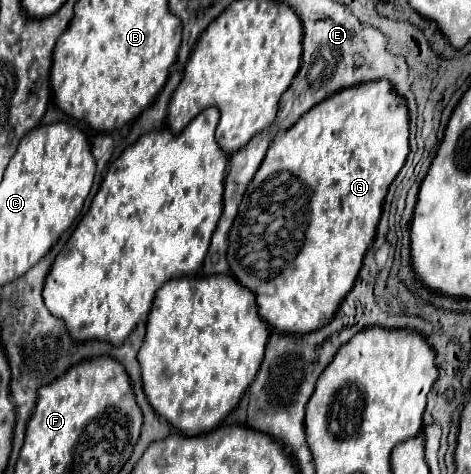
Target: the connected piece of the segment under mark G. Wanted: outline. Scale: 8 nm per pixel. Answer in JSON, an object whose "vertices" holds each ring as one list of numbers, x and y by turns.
{"vertices":[[375,80,375,82,357,84,357,86,339,90,331,98,325,98,323,102,313,106,303,118,299,118,299,122,295,122,295,126,291,126,291,130,279,130,279,134,275,136,275,142,269,146,269,152,263,164,259,166,257,174,249,182,245,198,241,200,237,218,229,230,229,252,227,252,233,276,237,278,241,286,247,286,255,294,259,314,271,328,283,334,309,334,313,330,323,328,335,316,335,310,339,308,341,300,347,296,347,292,357,280,357,274,363,264,363,256,375,238,383,200,387,196,391,182,403,168,407,154,409,154,409,112,407,112,405,100,399,98,399,94,395,94,393,86,387,80]]}

